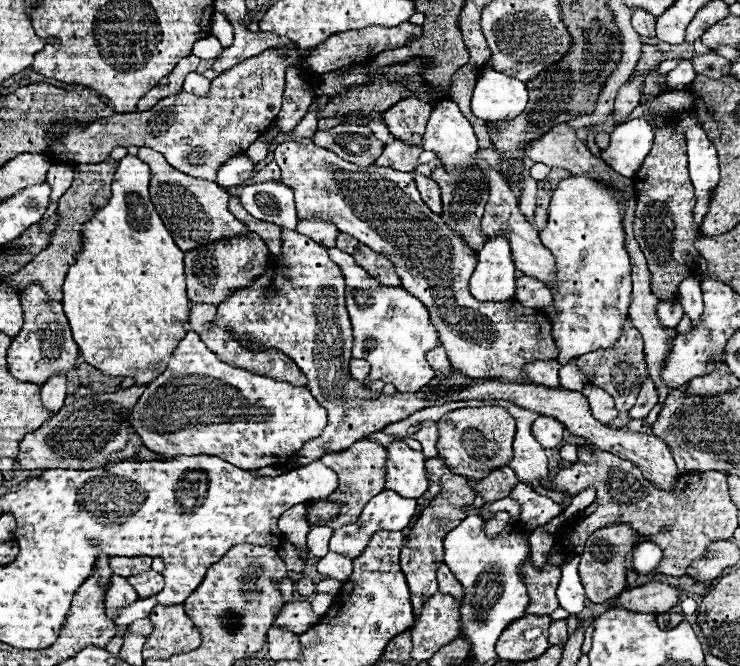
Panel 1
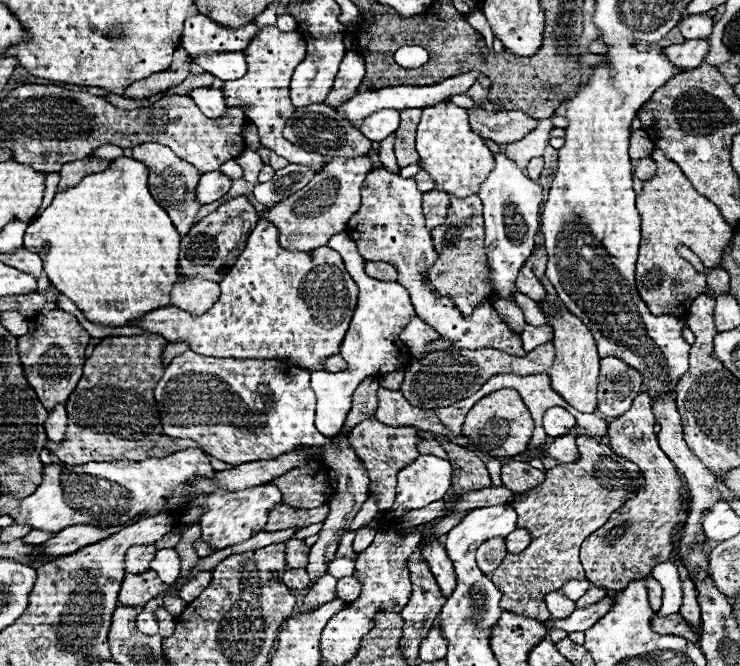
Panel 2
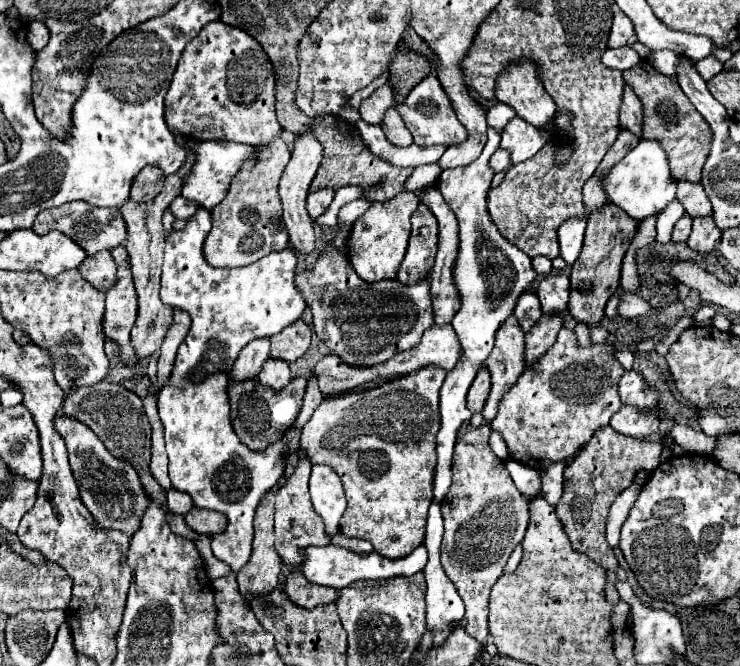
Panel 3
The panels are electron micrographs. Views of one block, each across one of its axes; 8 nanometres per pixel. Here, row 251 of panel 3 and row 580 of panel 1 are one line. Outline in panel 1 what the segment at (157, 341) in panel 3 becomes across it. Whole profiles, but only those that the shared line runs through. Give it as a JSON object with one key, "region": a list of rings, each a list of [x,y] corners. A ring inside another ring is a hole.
{"region":[[[150,570],[146,574],[140,574],[140,576],[132,576],[132,578],[128,578],[128,582],[138,592],[140,598],[154,596],[164,588],[164,578],[160,574],[156,574],[154,570]]]}

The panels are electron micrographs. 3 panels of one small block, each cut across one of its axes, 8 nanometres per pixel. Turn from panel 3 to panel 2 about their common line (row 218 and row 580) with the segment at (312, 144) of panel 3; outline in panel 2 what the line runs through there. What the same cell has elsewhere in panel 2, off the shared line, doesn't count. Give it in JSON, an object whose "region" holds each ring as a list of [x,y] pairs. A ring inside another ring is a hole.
{"region":[[[294,568],[294,570],[286,570],[284,572],[284,584],[292,590],[304,590],[310,586],[310,578],[308,572],[304,568]]]}

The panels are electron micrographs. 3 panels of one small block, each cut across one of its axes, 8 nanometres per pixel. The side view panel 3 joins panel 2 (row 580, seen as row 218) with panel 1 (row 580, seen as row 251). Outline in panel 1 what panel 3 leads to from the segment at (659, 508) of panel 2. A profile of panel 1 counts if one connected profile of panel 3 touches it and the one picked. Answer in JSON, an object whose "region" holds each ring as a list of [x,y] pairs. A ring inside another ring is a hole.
{"region":[[[610,524],[604,526],[596,532],[592,532],[592,536],[586,540],[584,552],[582,552],[582,560],[580,560],[580,580],[584,584],[586,596],[592,604],[602,604],[610,598],[616,598],[616,594],[624,592],[628,582],[626,582],[626,574],[628,570],[634,568],[632,564],[632,550],[644,542],[644,538],[630,526],[630,524]]]}

